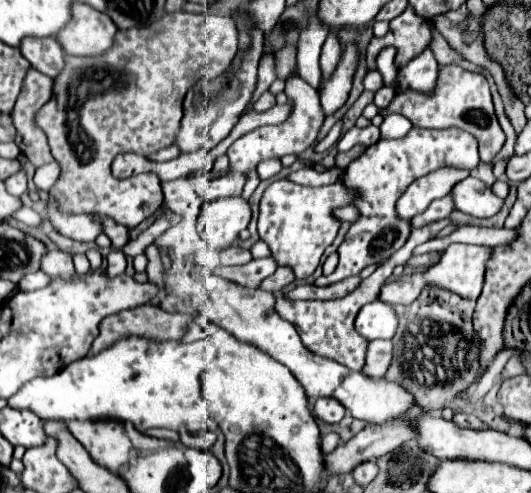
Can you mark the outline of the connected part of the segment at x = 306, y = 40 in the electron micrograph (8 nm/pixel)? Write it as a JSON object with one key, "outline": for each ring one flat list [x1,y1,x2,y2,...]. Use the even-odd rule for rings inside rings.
{"outline":[[312,18,312,22,304,28,304,34,300,34,298,70,300,70,300,76,314,88,318,88,320,84,318,58,326,36,328,36,328,30,318,22,318,18]]}

